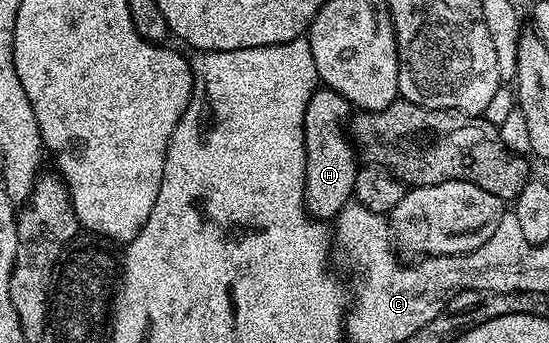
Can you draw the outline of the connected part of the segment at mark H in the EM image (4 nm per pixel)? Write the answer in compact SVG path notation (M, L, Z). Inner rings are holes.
M318 89L313 92L311 101L307 101L307 109L305 110L305 116L303 117L303 125L305 126L305 207L309 210L309 214L315 219L322 221L336 220L337 214L346 207L348 203L353 199L353 190L355 189L355 177L359 170L359 156L351 142L350 136L347 134L346 124L341 124L341 119L348 120L351 115L350 103L344 99L338 92L330 91L328 89Z

